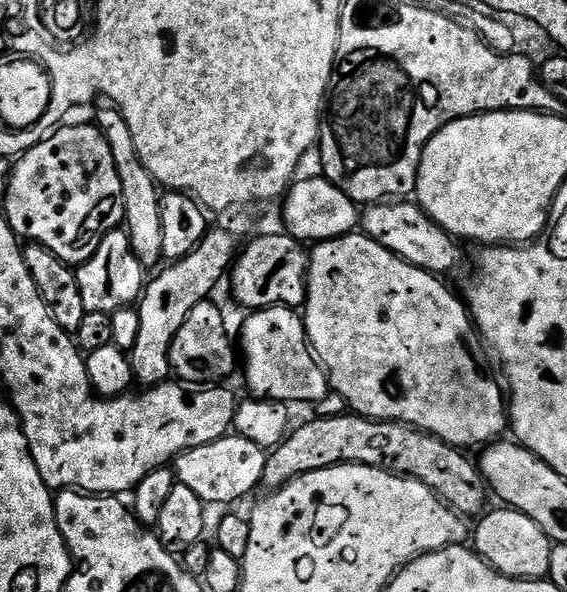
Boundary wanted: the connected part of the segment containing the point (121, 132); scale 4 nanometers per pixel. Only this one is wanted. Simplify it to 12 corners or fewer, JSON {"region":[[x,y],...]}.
{"region":[[114,106],[93,117],[123,191],[125,231],[144,269],[163,260],[161,188]]}

